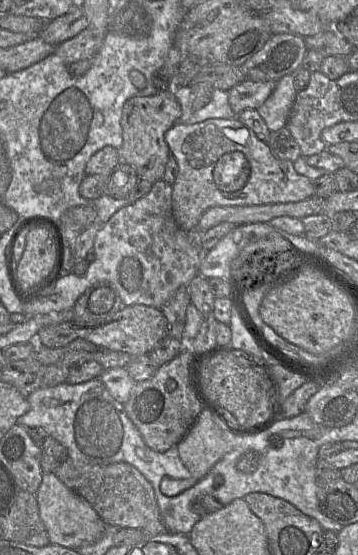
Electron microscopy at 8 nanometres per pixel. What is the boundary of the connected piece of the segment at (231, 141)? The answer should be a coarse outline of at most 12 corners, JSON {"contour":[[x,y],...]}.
{"contour":[[237,116],[176,123],[172,214],[299,202],[314,182]]}

